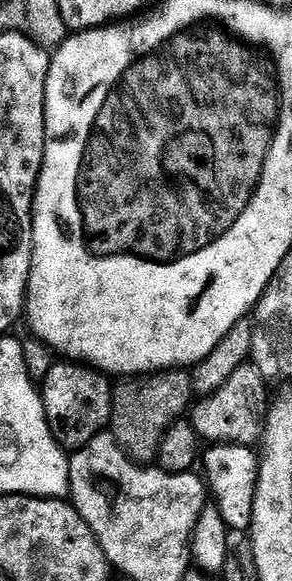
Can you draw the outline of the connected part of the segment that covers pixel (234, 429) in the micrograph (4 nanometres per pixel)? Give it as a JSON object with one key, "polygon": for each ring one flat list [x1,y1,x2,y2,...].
{"polygon":[[246,362,215,390,215,394,198,399,191,408,191,423,202,441,210,440,210,445,218,444,243,444,256,445,261,431,267,428,266,413,271,403,267,381,261,371,252,363]]}

